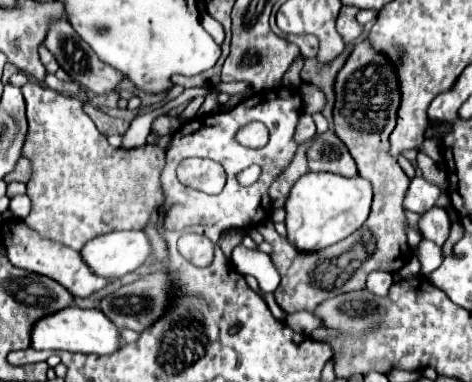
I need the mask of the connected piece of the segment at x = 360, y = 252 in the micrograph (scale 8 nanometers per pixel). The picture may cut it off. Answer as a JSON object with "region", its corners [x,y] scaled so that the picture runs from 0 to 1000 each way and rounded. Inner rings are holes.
{"region":[[[782,110],[752,115],[748,136],[731,157],[727,178],[710,199],[710,277],[706,325],[714,356],[735,377],[744,408],[756,424],[761,455],[778,466],[790,487],[790,539],[773,586],[748,607],[748,618],[680,654],[680,660],[638,660],[625,654],[600,618],[578,597],[578,581],[557,576],[544,602],[557,628],[578,644],[574,681],[595,717],[595,743],[583,759],[583,785],[604,822],[633,812],[663,817],[684,785],[744,759],[773,754],[773,728],[790,707],[845,712],[871,675],[871,649],[858,618],[858,545],[854,513],[867,487],[862,455],[850,445],[841,419],[824,403],[824,351],[841,314],[841,204],[833,173],[803,136],[782,126]]]}

